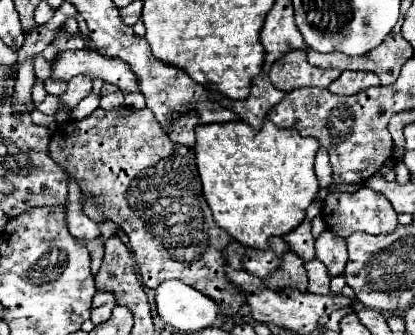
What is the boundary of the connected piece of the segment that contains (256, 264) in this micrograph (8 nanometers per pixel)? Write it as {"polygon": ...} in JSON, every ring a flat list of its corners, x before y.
{"polygon":[[281,237,269,239,269,249,245,249,245,259,243,259,243,269,249,271,255,277,267,277,269,273,277,271,281,263,281,255,289,251,289,245]]}

